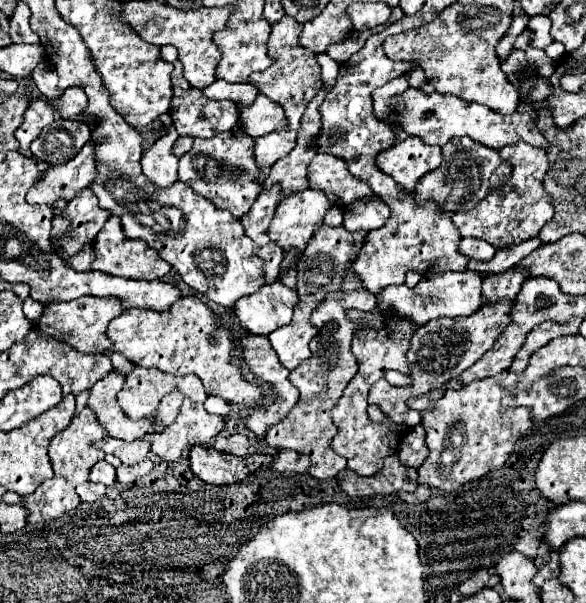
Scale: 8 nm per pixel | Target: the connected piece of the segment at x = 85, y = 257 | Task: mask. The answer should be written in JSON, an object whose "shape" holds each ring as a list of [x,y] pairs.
{"shape":[[[85,246],[83,252],[79,252],[79,254],[73,256],[73,258],[65,258],[65,262],[67,262],[71,268],[75,268],[77,272],[89,270],[89,264],[93,262],[93,246]]]}

